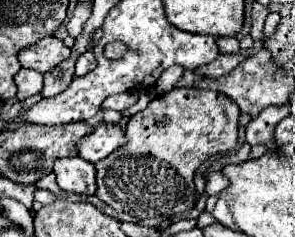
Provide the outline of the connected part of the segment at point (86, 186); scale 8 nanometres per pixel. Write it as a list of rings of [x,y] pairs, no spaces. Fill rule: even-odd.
[[[81,157],[57,159],[53,165],[53,173],[57,175],[57,185],[67,193],[93,195],[97,191],[95,165],[83,161]]]

